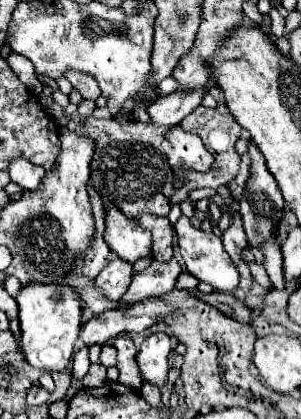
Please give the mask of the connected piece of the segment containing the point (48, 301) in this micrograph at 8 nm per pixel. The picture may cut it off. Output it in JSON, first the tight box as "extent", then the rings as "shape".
{"extent":[16,285,82,371],"shape":[[[26,285],[18,293],[16,301],[20,307],[20,329],[22,329],[22,353],[26,361],[36,369],[62,371],[72,355],[74,343],[80,333],[82,305],[78,293],[68,285]]]}

